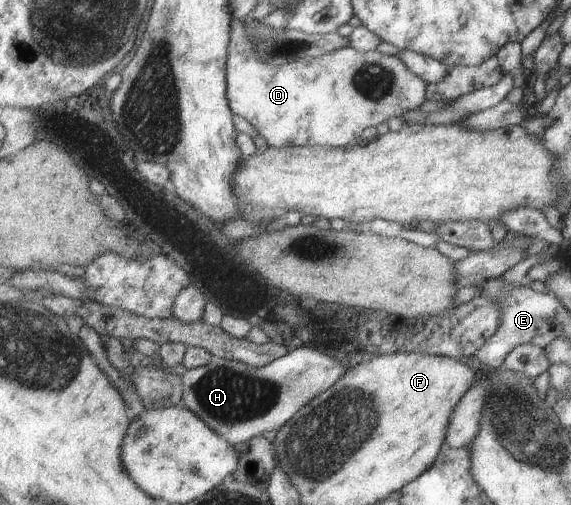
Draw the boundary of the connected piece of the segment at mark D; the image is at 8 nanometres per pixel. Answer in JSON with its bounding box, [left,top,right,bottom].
[225,21,427,147]

